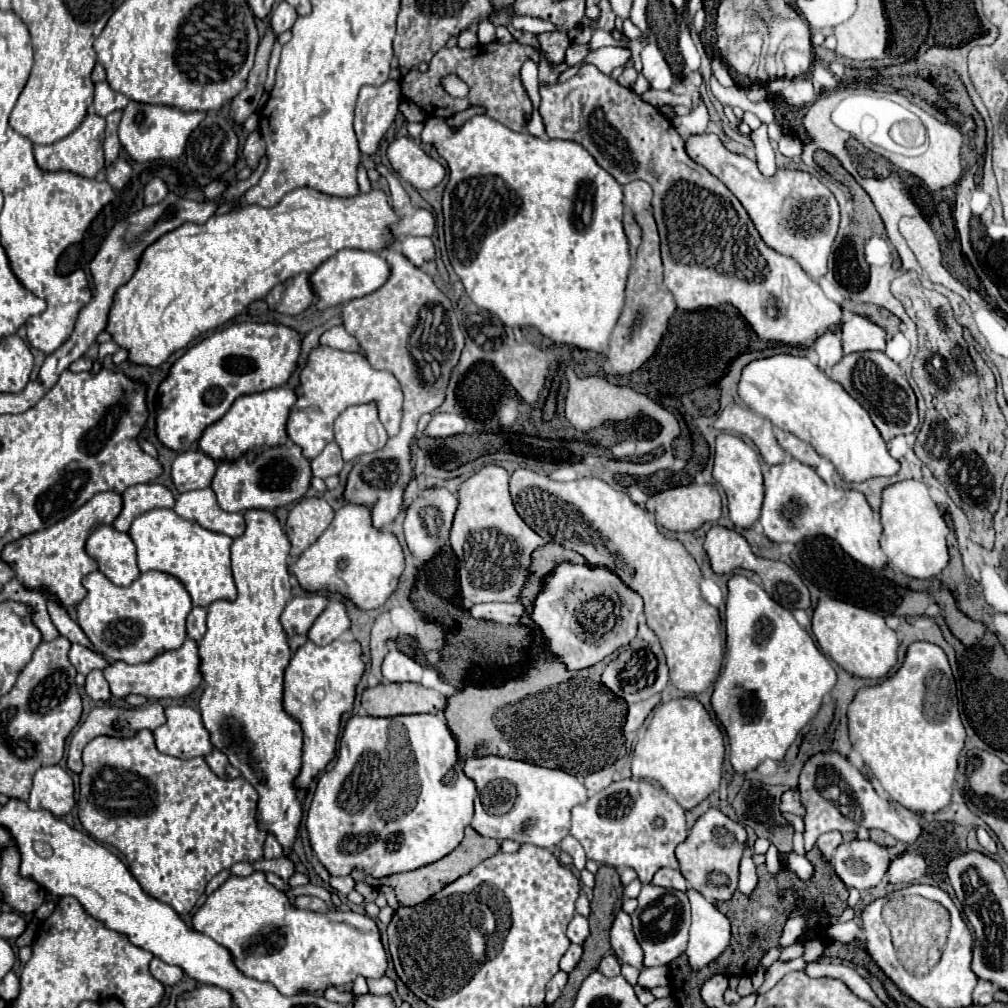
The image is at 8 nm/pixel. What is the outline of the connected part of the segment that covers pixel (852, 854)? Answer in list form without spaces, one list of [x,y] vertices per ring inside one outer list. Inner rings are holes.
[[[854,839],[836,847],[832,855],[832,867],[846,887],[858,891],[876,887],[888,869],[892,855],[874,841]]]

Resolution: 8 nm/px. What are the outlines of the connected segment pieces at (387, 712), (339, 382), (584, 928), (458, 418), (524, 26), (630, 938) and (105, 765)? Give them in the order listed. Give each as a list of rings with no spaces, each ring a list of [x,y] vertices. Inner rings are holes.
[[[380,683],[364,689],[362,707],[372,717],[440,713],[446,707],[446,697],[418,683]]]
[[[314,347],[308,355],[306,367],[300,371],[300,383],[294,389],[296,403],[290,409],[286,433],[302,449],[302,455],[310,461],[334,439],[332,423],[350,405],[360,405],[368,401],[378,403],[380,421],[388,433],[394,437],[400,429],[402,419],[402,389],[390,371],[374,369],[362,353],[348,353],[332,347]]]
[[[576,915],[570,925],[568,925],[568,939],[576,945],[582,945],[586,941],[590,934],[589,921],[587,917],[582,917],[582,915]]]
[[[434,413],[428,427],[424,429],[424,435],[428,437],[450,437],[464,433],[466,419],[462,415],[454,413]]]
[[[514,15],[512,19],[512,25],[520,31],[528,31],[528,33],[544,33],[544,31],[554,31],[556,27],[548,21],[542,21],[542,19],[534,19],[534,17],[518,17]]]
[[[620,911],[614,919],[614,925],[610,929],[610,943],[612,943],[614,955],[622,963],[642,969],[642,949],[632,933],[632,919],[626,911]]]
[[[142,729],[138,731],[134,737],[128,737],[128,739],[120,739],[120,737],[110,737],[110,735],[98,735],[94,737],[86,747],[84,747],[84,755],[82,755],[82,761],[84,761],[84,769],[80,773],[80,799],[78,799],[78,817],[80,817],[80,823],[82,827],[94,835],[96,839],[104,841],[104,843],[110,843],[114,847],[118,847],[128,863],[130,863],[130,869],[134,873],[134,877],[138,879],[138,883],[142,885],[142,889],[152,895],[154,899],[162,901],[162,903],[168,903],[176,913],[184,915],[188,913],[194,905],[196,905],[196,899],[204,893],[206,889],[206,883],[216,875],[220,873],[222,869],[230,869],[234,863],[238,861],[260,861],[262,859],[262,847],[264,847],[264,841],[266,841],[266,831],[258,829],[258,821],[256,821],[256,805],[258,805],[258,793],[256,789],[244,779],[244,777],[238,777],[238,779],[220,779],[216,777],[206,761],[202,757],[194,757],[194,759],[178,759],[178,757],[170,757],[170,755],[164,755],[160,753],[156,747],[154,747],[154,737],[150,731]]]

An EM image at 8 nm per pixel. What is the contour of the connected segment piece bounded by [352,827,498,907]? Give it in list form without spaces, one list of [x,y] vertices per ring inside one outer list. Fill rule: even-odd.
[[[468,827],[462,845],[458,845],[458,849],[454,849],[454,853],[450,853],[450,857],[442,857],[442,861],[430,863],[430,865],[426,865],[426,867],[422,867],[422,869],[414,869],[414,873],[396,873],[394,877],[382,877],[382,881],[378,881],[378,879],[374,879],[374,877],[368,877],[368,875],[364,875],[362,871],[354,871],[352,877],[354,877],[354,881],[364,881],[364,883],[368,883],[372,889],[378,889],[380,885],[392,887],[394,893],[396,893],[398,903],[410,907],[410,905],[418,905],[418,903],[426,901],[428,897],[432,897],[434,893],[438,893],[440,889],[444,889],[448,883],[452,883],[452,881],[456,881],[458,877],[470,873],[478,863],[482,863],[484,859],[492,857],[496,851],[498,851],[498,841],[496,841],[496,839],[486,839],[486,837],[478,835],[472,827]]]

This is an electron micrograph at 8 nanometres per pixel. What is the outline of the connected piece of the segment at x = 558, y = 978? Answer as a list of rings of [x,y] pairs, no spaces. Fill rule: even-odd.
[[[558,971],[558,973],[550,979],[550,983],[548,983],[548,987],[546,987],[546,1003],[548,1003],[548,1005],[554,1003],[554,1001],[560,997],[560,993],[562,993],[562,989],[564,989],[564,985],[566,985],[566,979],[568,979],[568,975],[566,975],[564,971]]]

